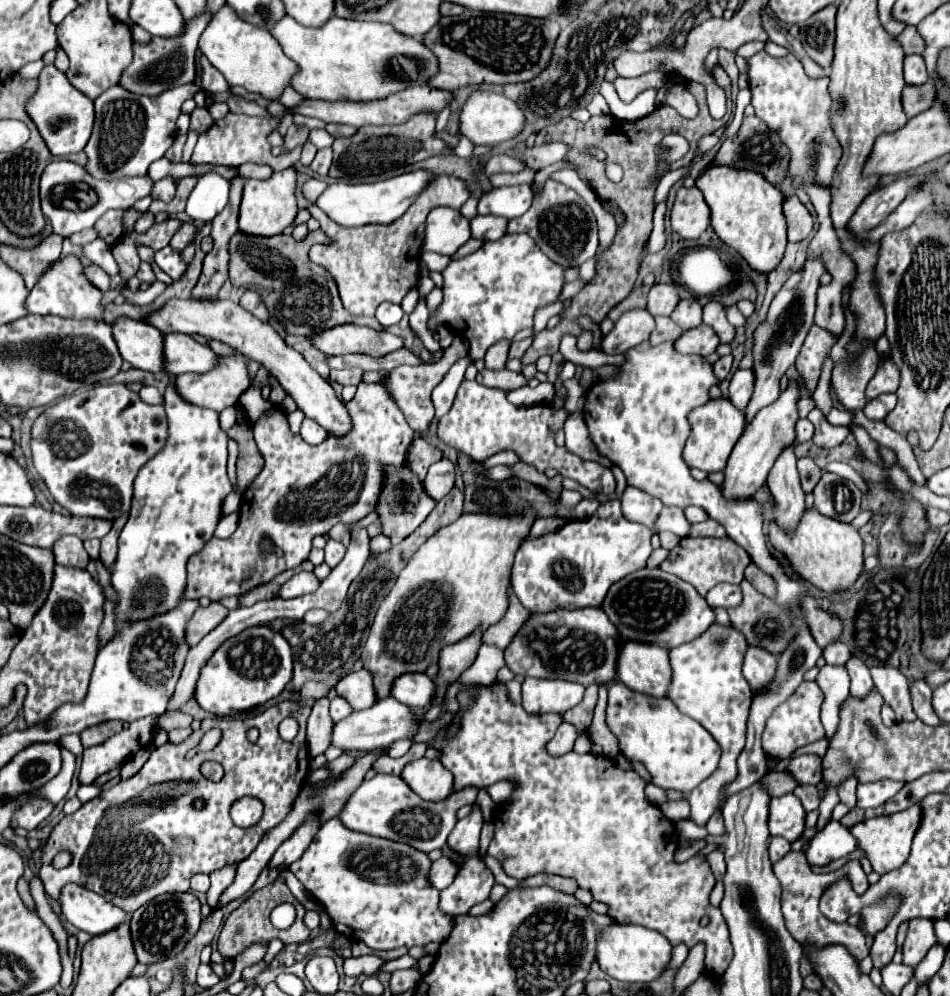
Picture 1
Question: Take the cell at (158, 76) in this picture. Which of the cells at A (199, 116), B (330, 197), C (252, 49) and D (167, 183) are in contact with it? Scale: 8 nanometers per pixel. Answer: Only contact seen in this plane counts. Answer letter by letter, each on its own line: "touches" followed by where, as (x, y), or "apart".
A: apart
B: apart
C: touches (201, 35)
D: apart

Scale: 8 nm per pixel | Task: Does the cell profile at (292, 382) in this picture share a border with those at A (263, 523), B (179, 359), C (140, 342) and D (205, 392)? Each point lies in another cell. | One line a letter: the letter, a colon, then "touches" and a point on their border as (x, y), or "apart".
A: touches (351, 425)
B: touches (178, 333)
C: touches (153, 326)
D: touches (243, 354)

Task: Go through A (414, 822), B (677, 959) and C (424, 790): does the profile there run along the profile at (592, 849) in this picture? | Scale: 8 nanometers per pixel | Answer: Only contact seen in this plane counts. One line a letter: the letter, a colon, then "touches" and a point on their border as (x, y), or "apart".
A: touches (466, 787)
B: touches (682, 945)
C: touches (449, 772)

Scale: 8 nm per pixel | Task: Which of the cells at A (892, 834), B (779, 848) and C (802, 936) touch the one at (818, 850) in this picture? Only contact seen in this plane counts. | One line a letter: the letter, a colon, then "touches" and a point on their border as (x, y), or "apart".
A: touches (853, 837)
B: apart
C: touches (807, 860)

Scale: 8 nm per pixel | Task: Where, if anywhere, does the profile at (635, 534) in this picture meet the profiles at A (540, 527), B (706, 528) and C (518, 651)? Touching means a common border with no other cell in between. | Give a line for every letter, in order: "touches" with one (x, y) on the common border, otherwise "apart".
A: touches (551, 531)
B: apart
C: touches (566, 608)

